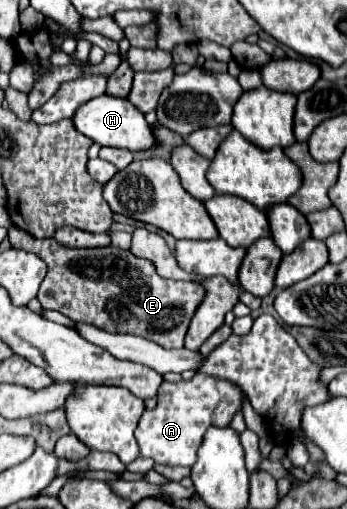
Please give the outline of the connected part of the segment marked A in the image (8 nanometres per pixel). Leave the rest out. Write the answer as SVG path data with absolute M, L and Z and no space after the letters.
M197 372L191 380L181 380L181 382L163 382L163 386L159 388L159 398L157 398L157 408L155 410L145 410L145 414L139 420L139 426L135 430L135 438L139 442L141 448L141 456L143 458L151 458L155 464L161 466L183 466L190 467L197 460L197 448L203 440L205 430L215 424L215 426L225 426L231 422L235 410L241 408L241 388L229 380L221 380L215 376L207 376Z

